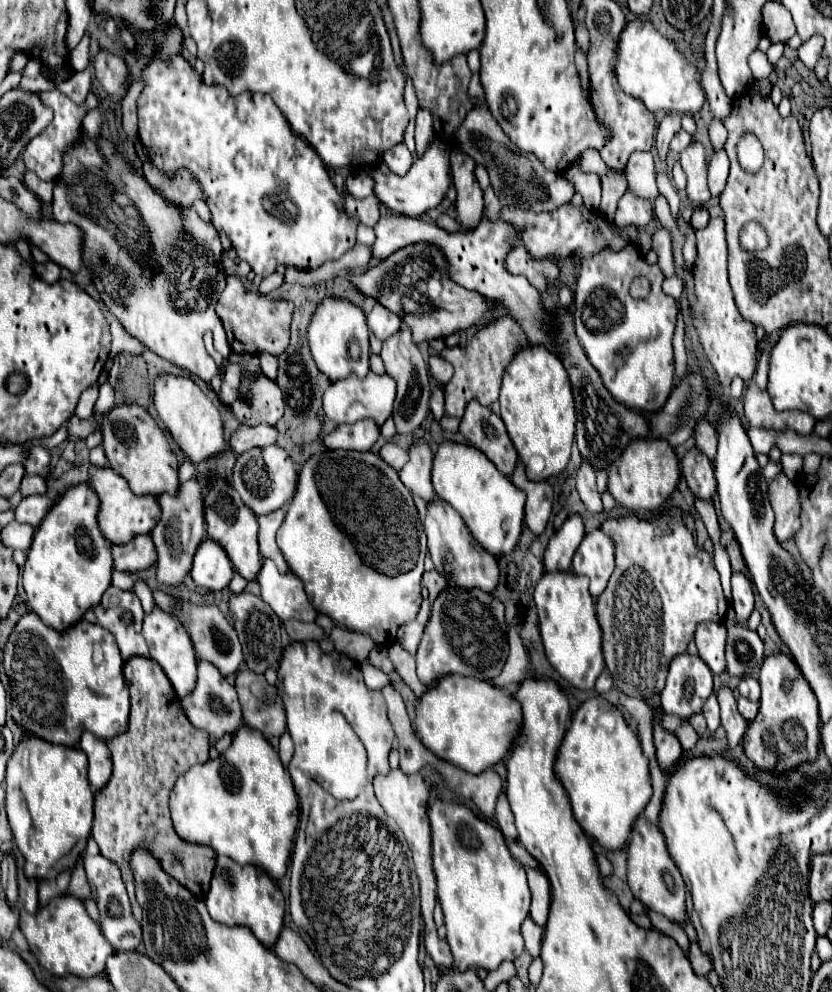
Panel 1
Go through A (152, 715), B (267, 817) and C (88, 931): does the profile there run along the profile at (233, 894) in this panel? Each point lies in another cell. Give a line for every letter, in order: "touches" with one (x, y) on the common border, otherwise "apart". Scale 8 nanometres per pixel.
A: touches (211, 877)
B: touches (250, 864)
C: apart

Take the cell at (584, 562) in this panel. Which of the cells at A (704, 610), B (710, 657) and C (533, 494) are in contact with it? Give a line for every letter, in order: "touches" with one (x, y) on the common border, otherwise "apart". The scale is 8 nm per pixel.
A: touches (614, 560)
B: apart
C: apart

